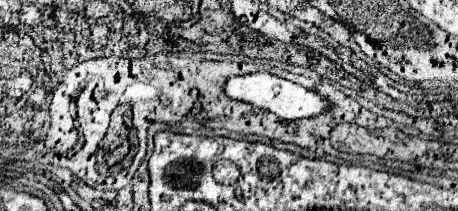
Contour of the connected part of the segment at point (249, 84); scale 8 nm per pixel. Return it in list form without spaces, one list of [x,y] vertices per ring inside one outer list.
[[[248,73],[248,75],[230,77],[224,83],[224,95],[228,95],[234,101],[242,101],[242,103],[250,103],[254,107],[266,109],[266,111],[278,115],[280,119],[288,119],[288,121],[314,117],[314,115],[320,115],[322,111],[328,109],[328,101],[322,99],[318,93],[308,91],[292,81],[286,81],[286,79],[270,75],[270,73]]]

